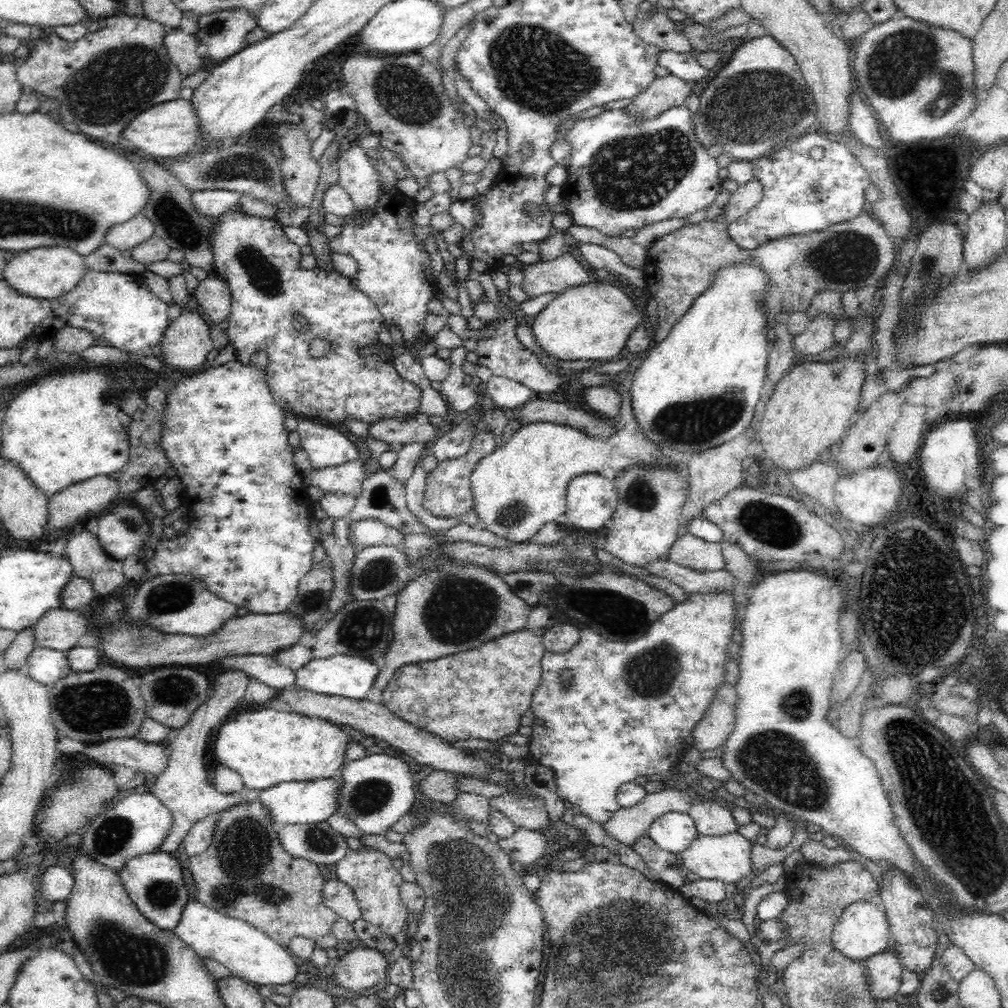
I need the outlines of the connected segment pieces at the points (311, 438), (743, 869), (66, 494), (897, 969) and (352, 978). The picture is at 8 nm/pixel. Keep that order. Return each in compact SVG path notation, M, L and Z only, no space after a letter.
M300 418L297 430L301 434L302 450L310 457L314 469L360 461L358 448L348 439L342 427Z
M734 832L720 837L702 836L692 841L692 844L679 855L688 872L698 874L702 880L721 880L738 882L741 878L751 873L750 845L739 832Z
M95 476L74 486L69 486L48 498L50 520L58 528L72 526L86 516L100 516L117 505L120 485L111 476Z
M888 946L882 952L869 956L865 964L874 999L887 1000L889 996L902 992L905 968L900 961L900 953L894 947Z
M355 944L335 966L333 984L344 990L361 992L378 984L385 972L386 959L379 951Z

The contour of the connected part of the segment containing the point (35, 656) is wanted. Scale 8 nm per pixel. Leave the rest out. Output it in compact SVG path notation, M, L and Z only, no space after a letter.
M36 646L28 655L26 670L33 680L42 686L49 687L72 673L67 651L57 651L40 646Z

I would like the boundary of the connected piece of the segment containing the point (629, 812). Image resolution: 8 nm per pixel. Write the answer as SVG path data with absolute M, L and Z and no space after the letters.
M668 786L664 790L644 795L634 806L620 807L604 826L604 830L618 842L632 845L648 832L650 824L667 812L689 814L694 806L692 790L676 789Z

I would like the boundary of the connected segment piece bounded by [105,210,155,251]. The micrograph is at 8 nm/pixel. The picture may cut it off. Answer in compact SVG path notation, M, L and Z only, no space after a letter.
M140 210L126 222L110 225L105 234L105 242L118 250L133 249L143 240L155 234L154 225Z

